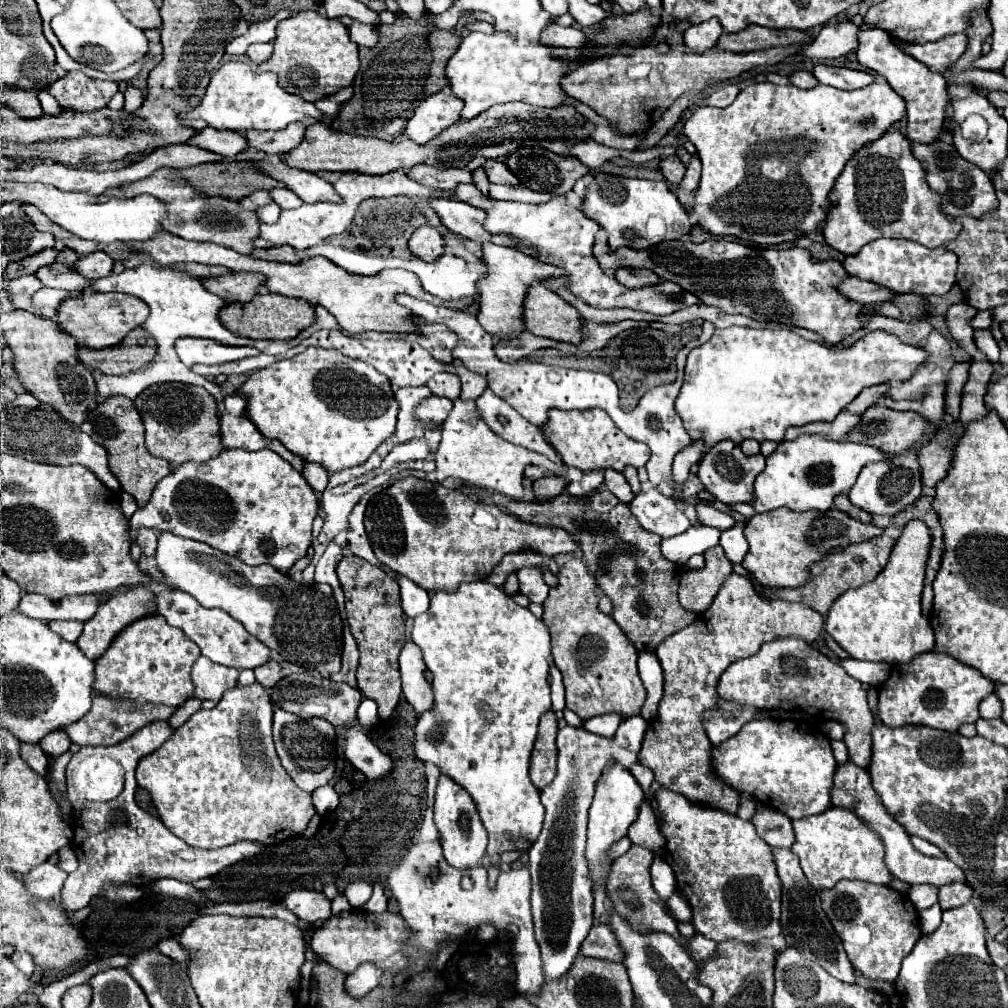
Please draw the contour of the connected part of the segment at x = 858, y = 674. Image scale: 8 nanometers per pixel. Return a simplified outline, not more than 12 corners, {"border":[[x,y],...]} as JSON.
{"border":[[840,662],[862,684],[878,688],[890,674],[884,662]]}

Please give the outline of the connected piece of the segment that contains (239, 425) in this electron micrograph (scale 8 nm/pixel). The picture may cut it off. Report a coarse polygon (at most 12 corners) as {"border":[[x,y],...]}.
{"border":[[240,394],[224,398],[220,440],[224,450],[268,448],[298,472],[304,460],[268,440],[244,418]]}

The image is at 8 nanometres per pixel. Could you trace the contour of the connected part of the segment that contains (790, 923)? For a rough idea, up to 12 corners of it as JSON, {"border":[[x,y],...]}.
{"border":[[774,848],[790,948],[854,982],[842,940],[790,848]]}

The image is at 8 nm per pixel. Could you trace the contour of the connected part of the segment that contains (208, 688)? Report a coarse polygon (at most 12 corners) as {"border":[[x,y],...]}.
{"border":[[204,656],[190,676],[190,698],[214,700],[238,682],[236,668]]}

